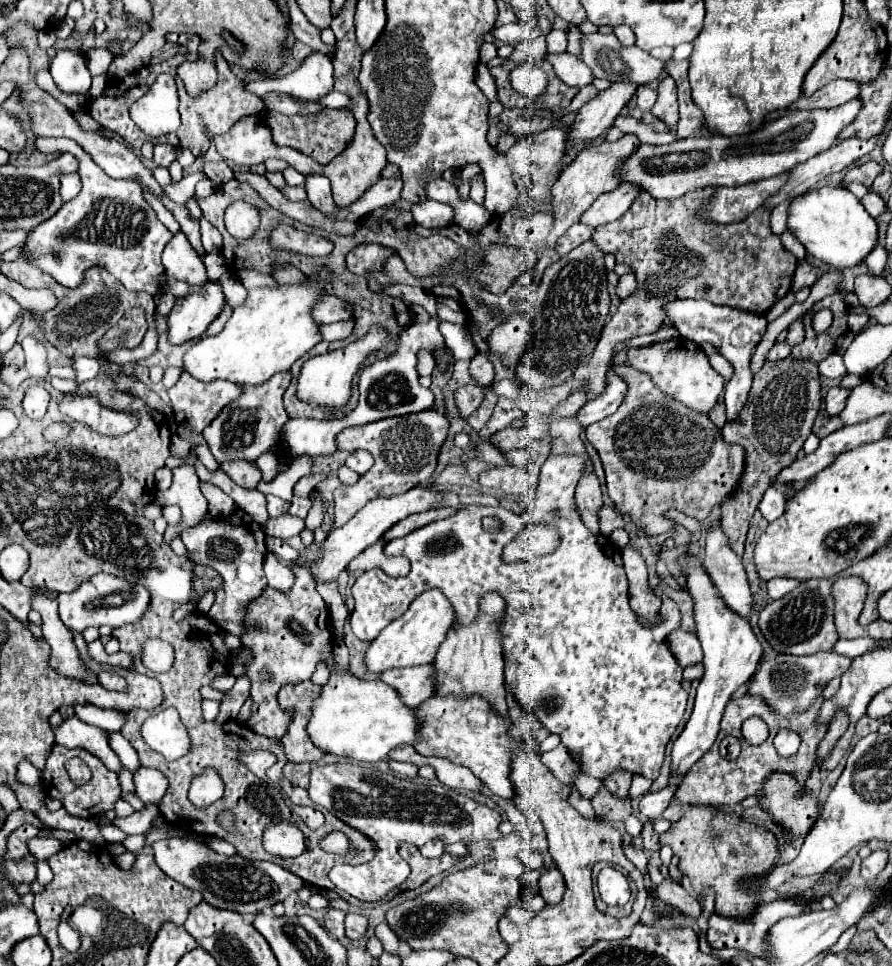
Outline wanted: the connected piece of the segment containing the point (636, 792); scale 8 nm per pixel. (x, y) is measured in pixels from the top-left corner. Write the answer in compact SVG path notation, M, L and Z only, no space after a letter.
M635 775L633 777L633 783L631 783L631 797L637 799L637 797L645 795L649 791L649 787L651 787L651 781L649 779L645 779L641 775Z

